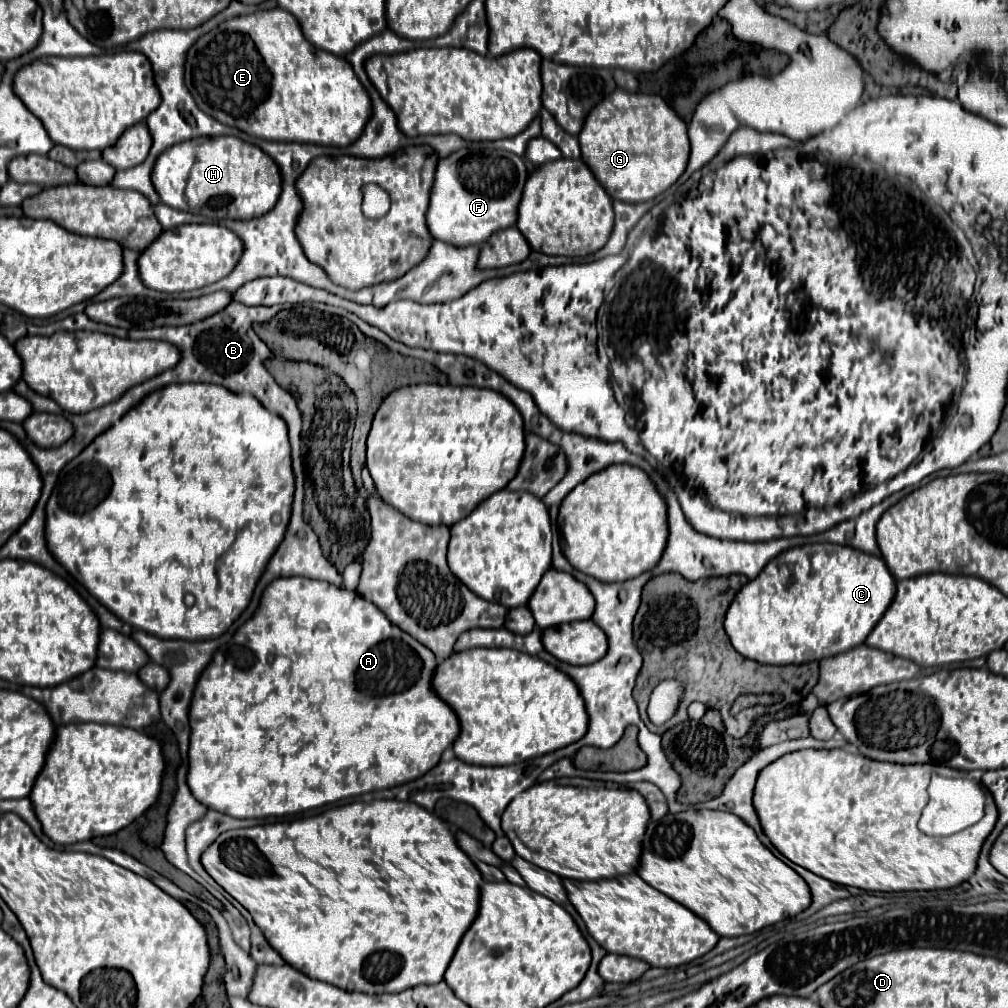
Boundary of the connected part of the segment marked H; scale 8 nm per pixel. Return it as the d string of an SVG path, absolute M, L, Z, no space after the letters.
M221 135L221 137L203 137L203 139L191 139L183 141L165 153L159 155L159 161L153 169L153 185L163 197L165 205L171 205L173 209L183 209L189 213L199 213L207 219L253 219L269 209L275 207L279 201L283 177L279 173L277 163L261 151L257 145L247 143L233 135Z

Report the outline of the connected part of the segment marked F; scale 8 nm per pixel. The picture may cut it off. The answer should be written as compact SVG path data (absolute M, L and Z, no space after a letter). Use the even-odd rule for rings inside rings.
M459 149L439 159L429 201L429 229L435 239L451 245L483 245L495 231L517 223L517 207L529 173L521 157L507 151Z

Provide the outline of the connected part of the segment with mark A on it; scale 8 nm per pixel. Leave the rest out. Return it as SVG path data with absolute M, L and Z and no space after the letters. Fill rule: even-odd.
M287 577L273 581L263 591L261 605L253 615L253 619L241 625L237 635L233 635L233 639L229 641L229 645L221 647L215 653L211 665L207 665L205 673L201 673L201 679L193 693L189 785L191 791L195 793L195 799L207 805L209 809L227 813L237 819L265 819L265 817L295 815L363 793L391 789L395 785L409 783L419 775L425 775L441 761L443 751L451 747L453 741L459 737L459 719L455 711L441 697L437 697L433 689L435 669L437 669L435 653L409 633L393 625L387 617L383 617L383 611L375 609L375 605L359 597L359 593L335 587L325 581L311 581L303 577Z

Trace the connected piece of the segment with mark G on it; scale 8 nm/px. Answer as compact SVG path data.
M615 89L611 97L605 97L585 119L583 131L579 133L581 157L597 177L597 181L605 187L605 191L619 201L625 203L643 203L649 201L663 191L667 191L687 169L689 161L689 135L687 123L675 113L673 107L661 95L647 95L647 93L629 93L623 89Z

